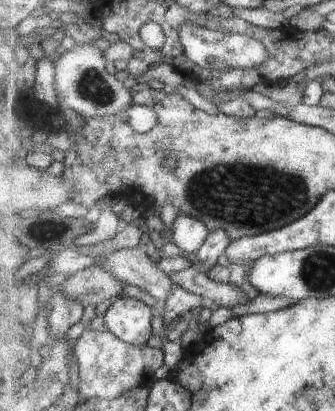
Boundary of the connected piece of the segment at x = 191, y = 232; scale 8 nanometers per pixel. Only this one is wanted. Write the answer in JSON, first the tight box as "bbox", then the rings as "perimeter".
{"bbox":[173,213,210,254],"perimeter":[[[177,213],[173,227],[173,245],[183,254],[195,254],[209,238],[210,230],[194,216]]]}

